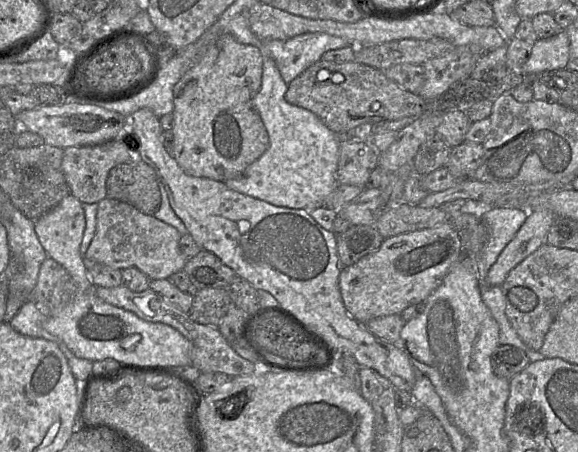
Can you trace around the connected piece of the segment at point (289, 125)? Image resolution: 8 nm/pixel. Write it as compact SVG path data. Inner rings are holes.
M263 57L261 86L253 98L253 105L267 129L270 144L268 149L250 164L241 176L223 182L232 190L275 206L308 210L325 207L323 204L326 199L339 185L343 185L337 180L341 138L311 111L288 103L284 98L287 87L288 84L281 77L275 61L270 57Z

